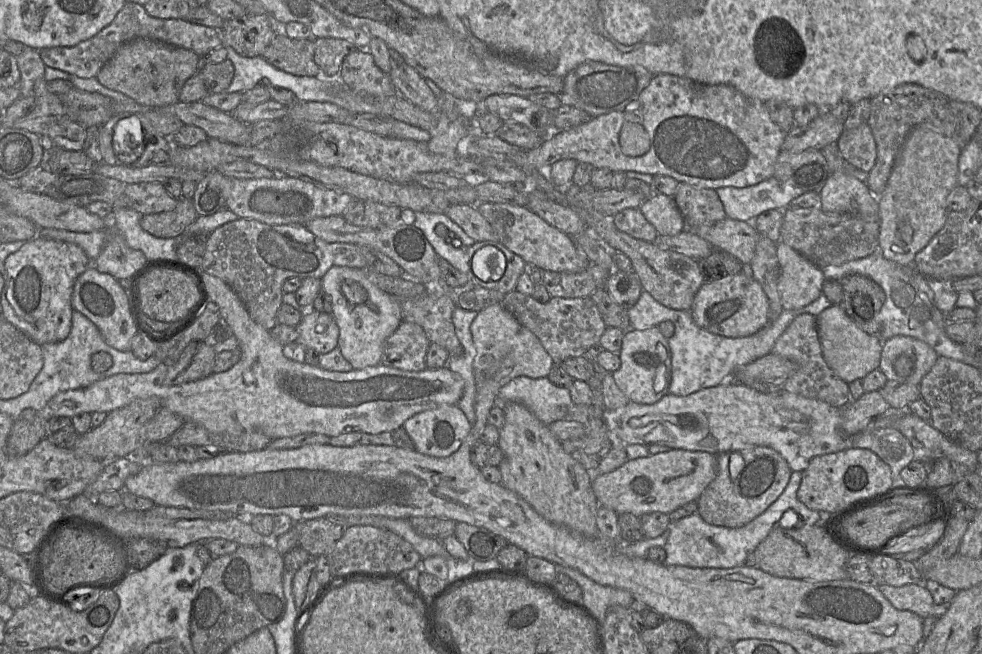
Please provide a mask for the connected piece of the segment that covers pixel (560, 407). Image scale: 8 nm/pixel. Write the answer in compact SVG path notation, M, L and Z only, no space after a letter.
M521 376L502 386L494 397L494 405L508 402L527 407L545 425L567 419L573 405L568 388L553 384L547 377Z

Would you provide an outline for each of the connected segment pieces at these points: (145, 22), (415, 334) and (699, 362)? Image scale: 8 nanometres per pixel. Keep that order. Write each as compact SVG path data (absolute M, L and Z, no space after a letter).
M126 2L114 20L88 40L71 47L42 49L40 57L48 67L59 69L81 78L96 77L101 68L126 42L137 38L154 39L193 51L201 56L213 48L223 46L220 29L189 22L184 19L161 19L150 16L144 5Z
M402 322L384 342L380 363L404 371L425 370L430 344L422 327Z
M824 294L814 302L799 309L783 310L775 321L762 330L747 337L729 338L711 333L699 327L690 317L670 319L675 325L674 335L668 339L671 354L671 382L669 394L687 396L697 391L718 386L727 381L734 381L736 371L773 351L775 342L799 315L809 313L820 314L833 304Z

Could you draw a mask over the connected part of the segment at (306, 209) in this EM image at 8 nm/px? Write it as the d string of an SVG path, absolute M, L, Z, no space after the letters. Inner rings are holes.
M224 177L220 189L227 208L239 218L257 220L271 225L306 224L309 221L330 216L343 216L355 199L346 193L321 189L312 183L292 177L281 179L237 179Z

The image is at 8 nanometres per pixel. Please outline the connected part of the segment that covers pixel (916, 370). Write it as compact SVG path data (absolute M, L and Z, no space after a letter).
M908 336L883 340L879 369L888 380L919 386L938 355L927 343Z

